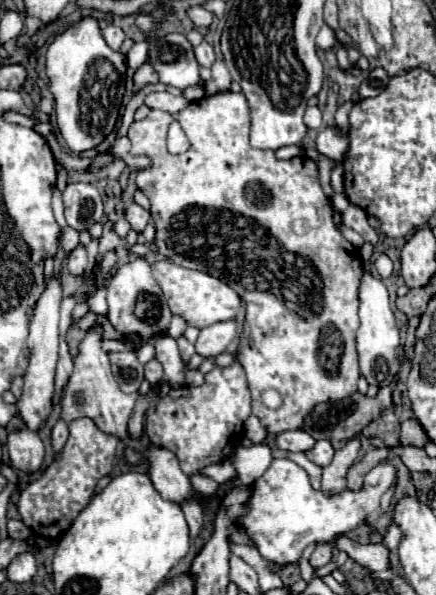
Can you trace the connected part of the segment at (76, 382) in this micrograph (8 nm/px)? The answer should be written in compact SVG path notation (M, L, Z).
M93 324L91 330L85 334L85 338L79 344L79 354L75 358L75 370L63 390L61 400L61 418L65 422L71 422L75 418L87 416L91 418L103 432L113 434L117 438L127 436L127 420L133 412L137 394L123 394L111 374L107 352L101 348L103 342L103 328L101 324Z

